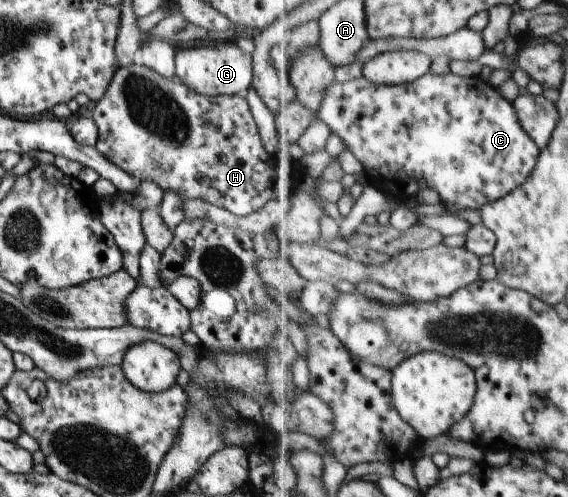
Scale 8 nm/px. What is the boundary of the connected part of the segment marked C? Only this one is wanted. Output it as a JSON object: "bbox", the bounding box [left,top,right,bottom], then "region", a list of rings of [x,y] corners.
{"bbox":[318,73,542,214],"region":[[[432,73],[425,75],[422,79],[411,84],[401,86],[387,86],[372,83],[368,78],[353,79],[344,83],[333,83],[324,96],[322,107],[318,113],[319,118],[325,121],[334,134],[339,135],[349,149],[364,165],[366,173],[371,173],[379,179],[383,179],[385,183],[391,181],[393,187],[397,187],[397,181],[402,181],[403,188],[406,185],[412,185],[412,191],[417,187],[427,187],[436,190],[442,197],[443,203],[447,204],[448,212],[456,214],[461,210],[479,210],[484,206],[494,202],[499,202],[501,199],[507,198],[513,191],[528,183],[531,175],[538,168],[540,159],[542,158],[542,149],[533,140],[530,133],[526,131],[522,125],[518,109],[509,99],[506,99],[498,89],[493,87],[489,81],[479,75],[478,77],[461,77],[451,73],[447,76],[434,75]]]}

